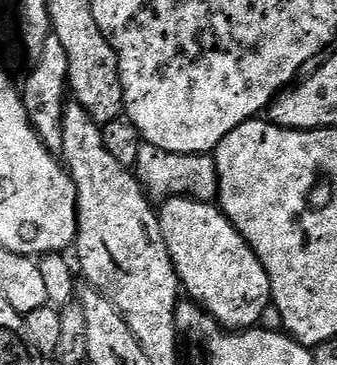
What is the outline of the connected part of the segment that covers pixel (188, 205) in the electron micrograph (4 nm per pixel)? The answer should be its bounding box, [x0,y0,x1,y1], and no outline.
[158,196,272,330]

